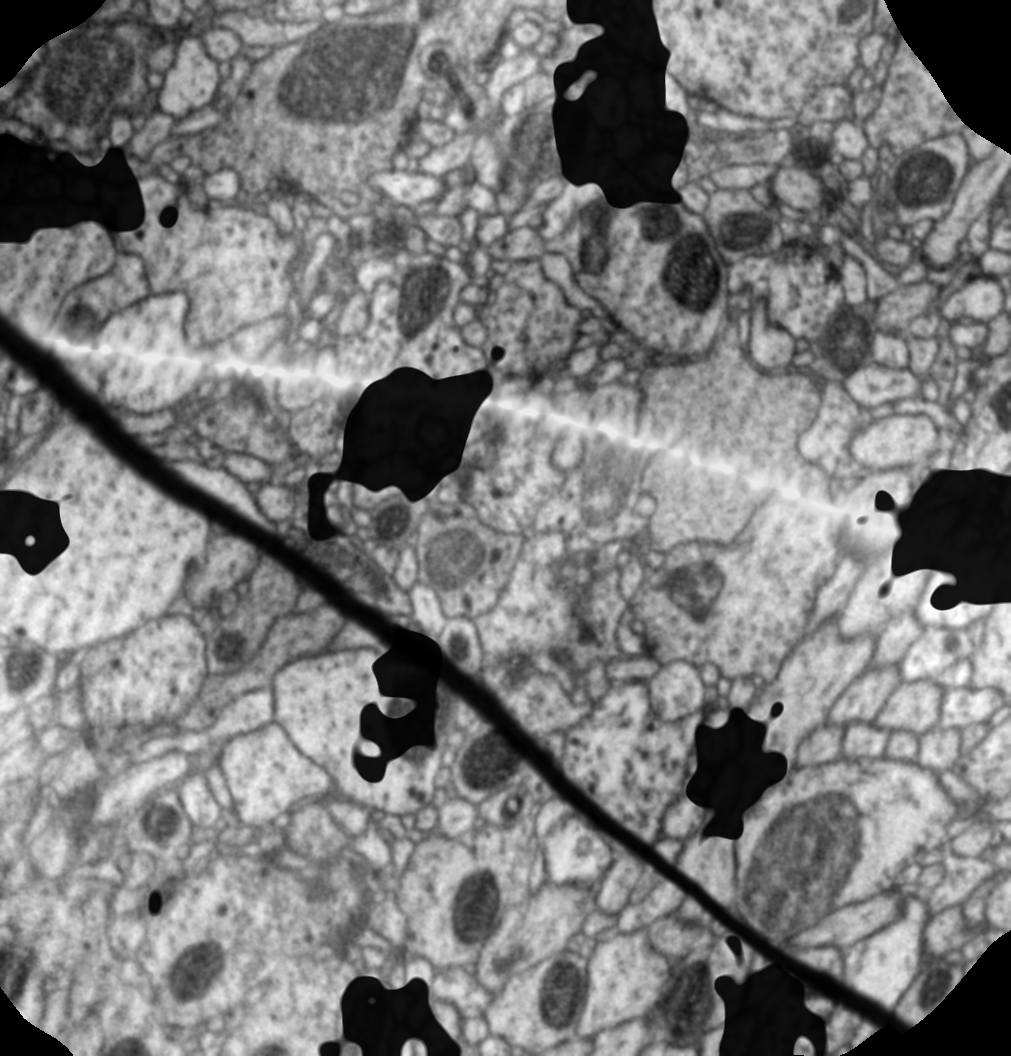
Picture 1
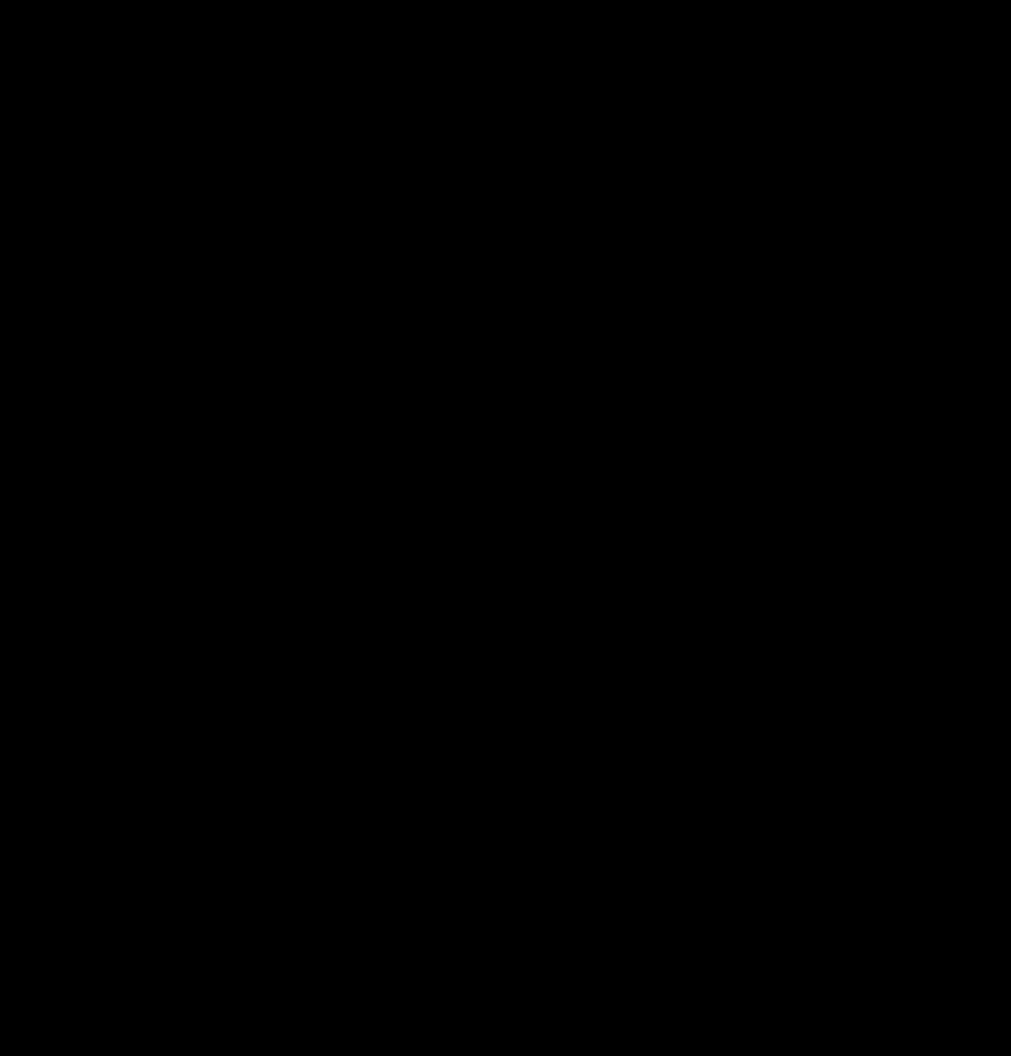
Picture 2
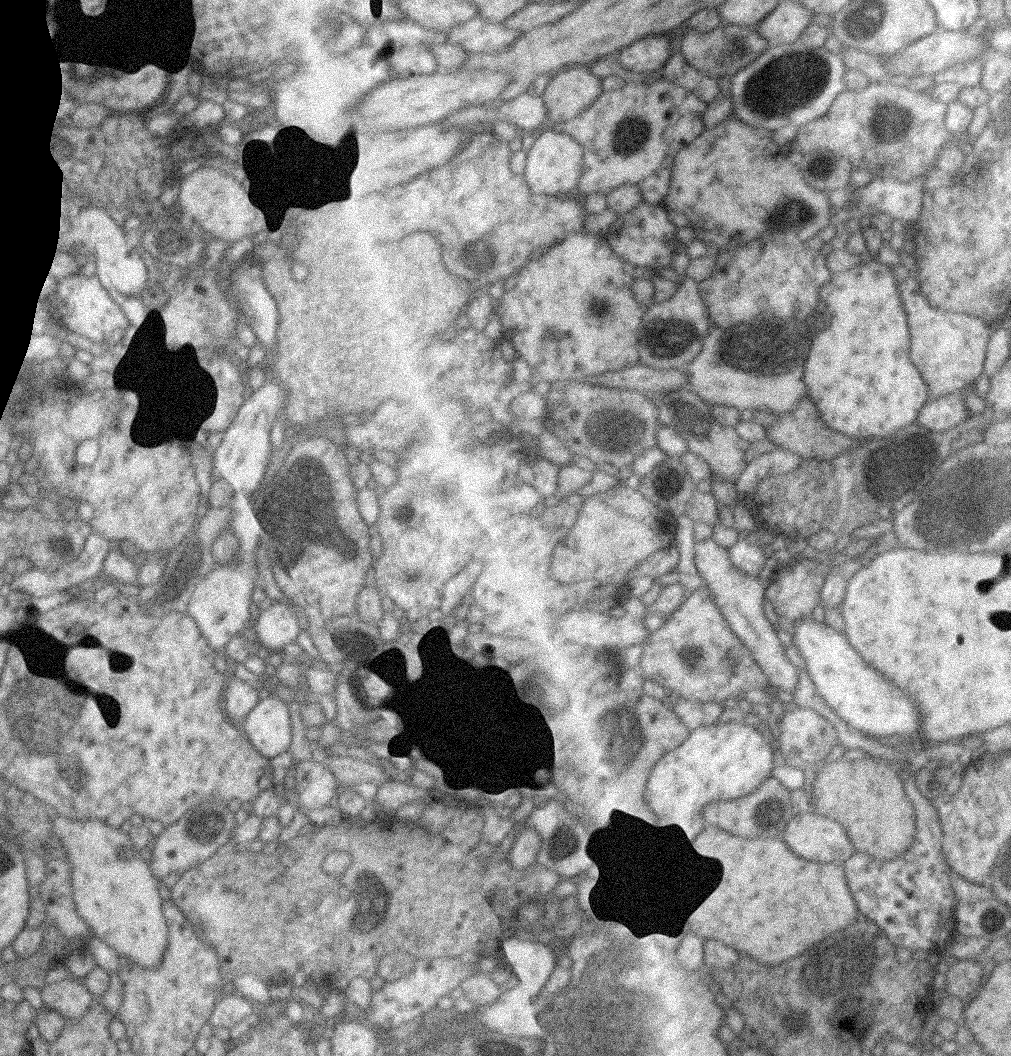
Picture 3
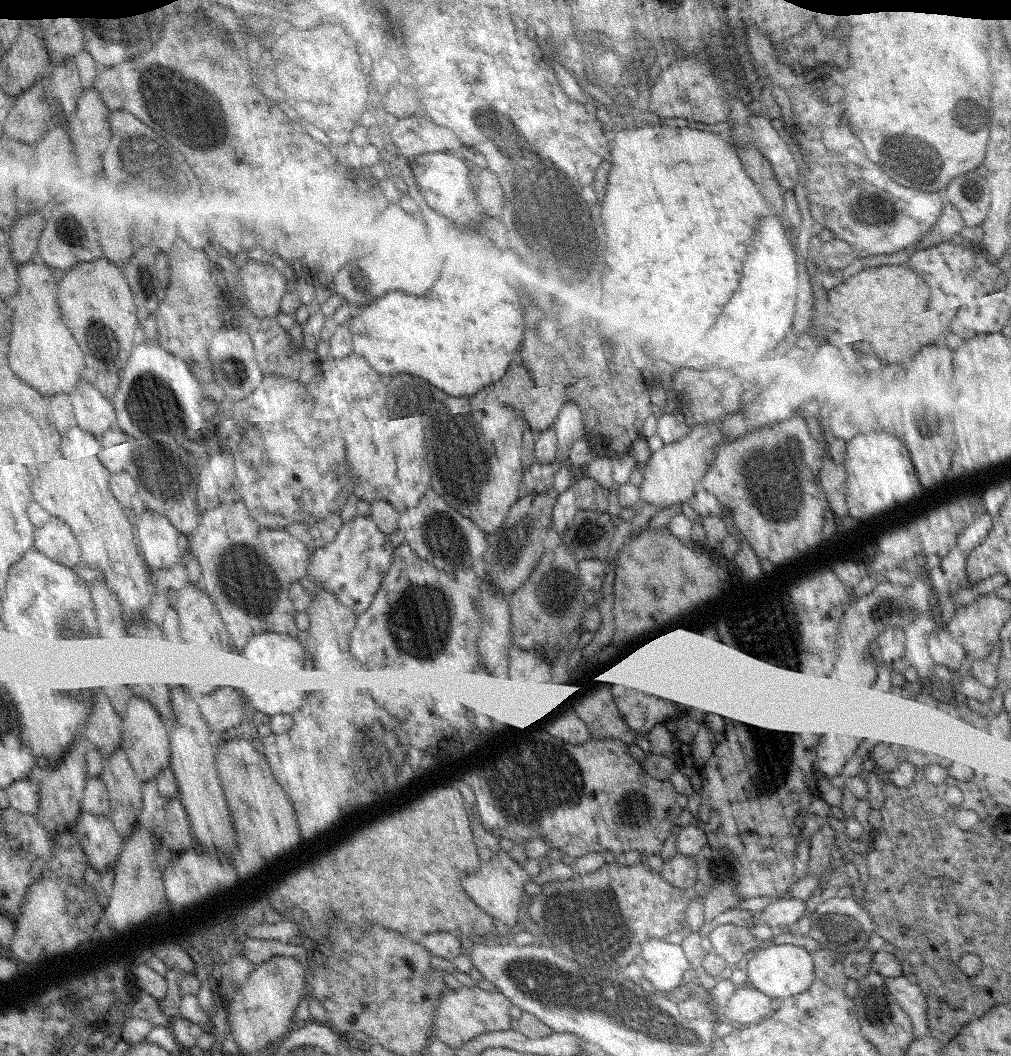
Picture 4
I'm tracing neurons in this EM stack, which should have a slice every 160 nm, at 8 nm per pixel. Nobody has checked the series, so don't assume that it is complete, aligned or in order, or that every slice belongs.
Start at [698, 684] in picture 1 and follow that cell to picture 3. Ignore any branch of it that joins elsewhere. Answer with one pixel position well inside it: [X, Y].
[555, 165]

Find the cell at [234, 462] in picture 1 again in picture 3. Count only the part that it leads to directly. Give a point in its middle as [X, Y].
[740, 599]

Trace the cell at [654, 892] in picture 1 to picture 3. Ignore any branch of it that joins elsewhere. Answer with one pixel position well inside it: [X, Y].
[748, 10]

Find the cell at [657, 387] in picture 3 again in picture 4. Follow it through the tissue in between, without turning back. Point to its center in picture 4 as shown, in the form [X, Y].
[522, 780]

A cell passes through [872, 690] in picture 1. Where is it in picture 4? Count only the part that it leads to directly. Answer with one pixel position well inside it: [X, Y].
[147, 742]

